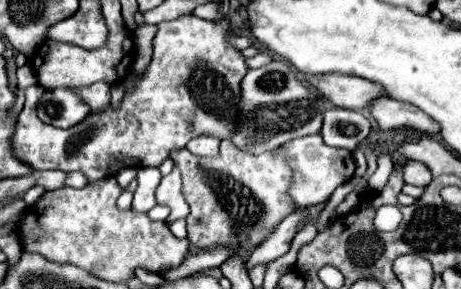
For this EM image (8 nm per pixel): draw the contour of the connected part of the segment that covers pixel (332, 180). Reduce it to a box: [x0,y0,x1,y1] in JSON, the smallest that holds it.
[282,133,354,207]

